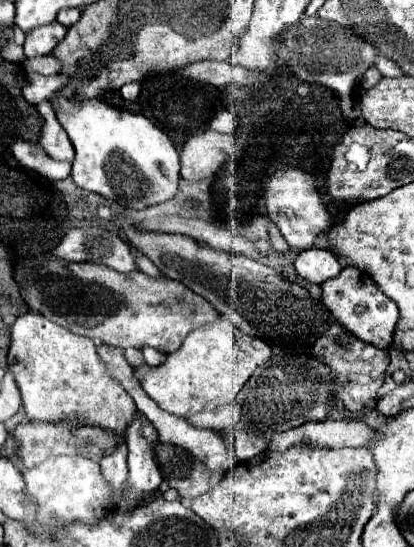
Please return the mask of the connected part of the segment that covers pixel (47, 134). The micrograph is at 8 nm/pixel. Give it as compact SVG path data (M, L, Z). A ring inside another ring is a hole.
M45 119L45 127L41 133L39 145L43 145L43 149L47 151L47 155L51 159L70 162L74 159L73 145L71 145L67 133L61 129L57 119Z

